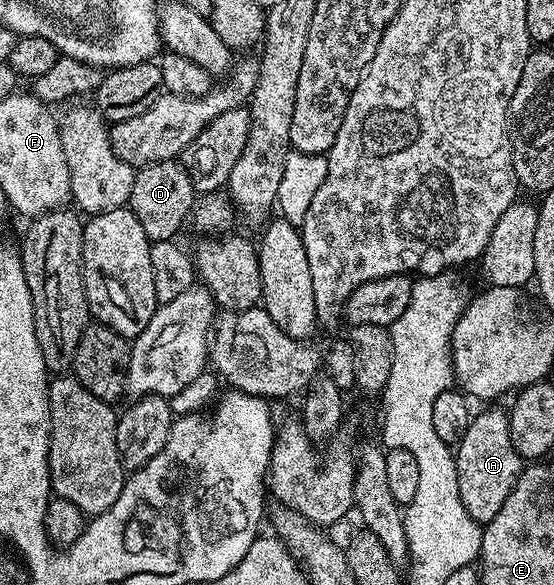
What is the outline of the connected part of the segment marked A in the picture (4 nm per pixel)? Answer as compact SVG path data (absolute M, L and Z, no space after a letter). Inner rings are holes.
M487 406L484 412L476 411L472 415L469 422L469 430L465 430L465 438L461 438L461 442L454 449L455 453L455 469L457 470L457 486L461 490L461 502L465 502L465 510L469 510L469 514L473 519L479 523L480 526L493 522L493 517L501 511L501 506L505 506L505 498L509 498L509 494L513 490L513 486L517 482L517 478L523 473L525 467L525 461L522 456L517 454L517 450L513 446L513 438L511 437L511 418L506 411L503 412L499 408L489 408L493 406Z

